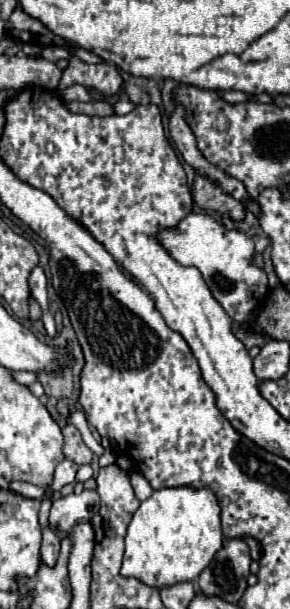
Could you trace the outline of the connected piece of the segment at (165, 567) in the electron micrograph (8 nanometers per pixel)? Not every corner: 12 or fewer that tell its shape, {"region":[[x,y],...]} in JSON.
{"region":[[158,489],[128,525],[120,575],[194,581],[220,549],[212,491]]}

